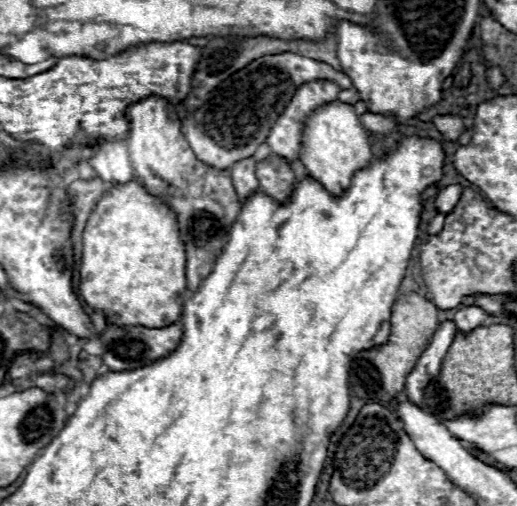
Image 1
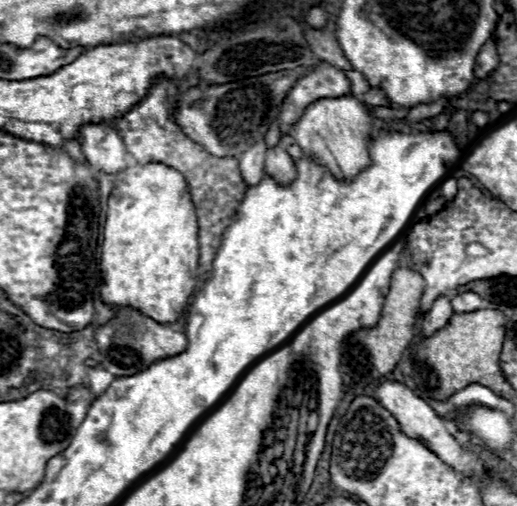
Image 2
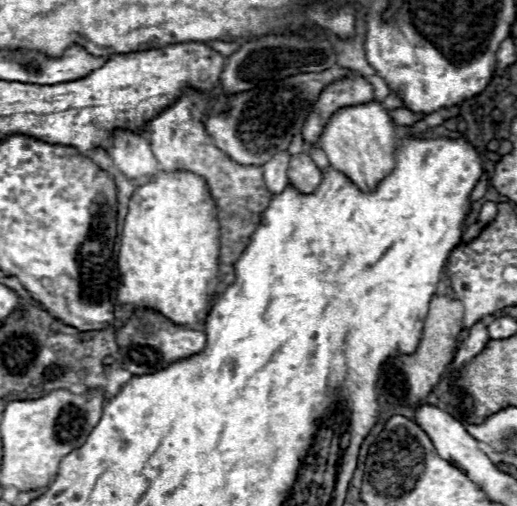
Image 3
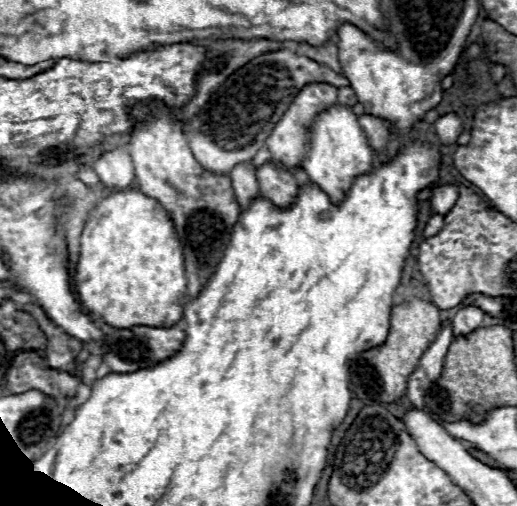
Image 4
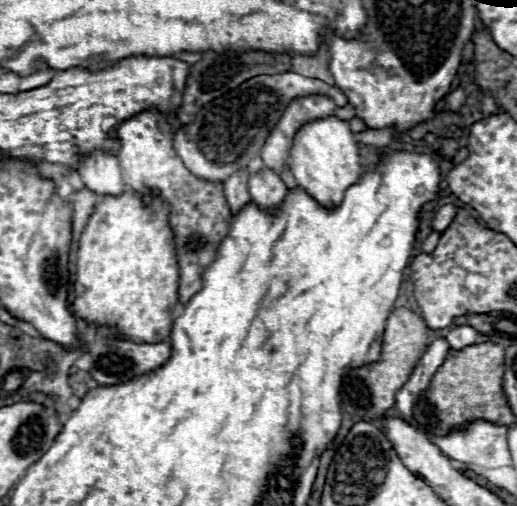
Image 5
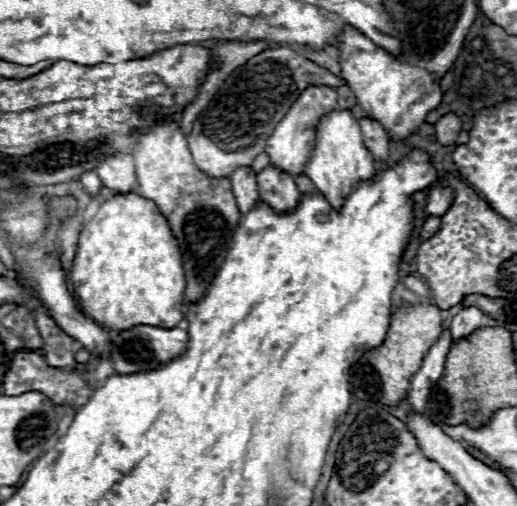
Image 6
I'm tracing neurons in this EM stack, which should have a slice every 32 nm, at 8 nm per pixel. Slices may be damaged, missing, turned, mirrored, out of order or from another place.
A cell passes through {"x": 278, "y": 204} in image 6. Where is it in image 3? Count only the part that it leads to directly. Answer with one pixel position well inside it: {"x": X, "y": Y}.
{"x": 305, "y": 176}

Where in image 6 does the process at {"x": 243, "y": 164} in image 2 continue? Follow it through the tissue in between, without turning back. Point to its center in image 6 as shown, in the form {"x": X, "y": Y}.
{"x": 244, "y": 181}

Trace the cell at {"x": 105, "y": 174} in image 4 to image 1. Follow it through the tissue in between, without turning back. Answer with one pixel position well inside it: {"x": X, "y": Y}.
{"x": 112, "y": 163}

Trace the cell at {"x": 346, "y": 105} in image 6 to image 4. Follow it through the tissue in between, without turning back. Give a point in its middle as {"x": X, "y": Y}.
{"x": 347, "y": 97}

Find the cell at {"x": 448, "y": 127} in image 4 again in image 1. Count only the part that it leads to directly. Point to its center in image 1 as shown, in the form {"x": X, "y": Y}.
{"x": 451, "y": 127}

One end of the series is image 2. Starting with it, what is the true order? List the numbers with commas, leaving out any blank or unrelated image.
2, 3, 5, 1, 4, 6

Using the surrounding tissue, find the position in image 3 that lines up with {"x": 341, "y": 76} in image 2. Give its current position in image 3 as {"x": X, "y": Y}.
{"x": 366, "y": 80}

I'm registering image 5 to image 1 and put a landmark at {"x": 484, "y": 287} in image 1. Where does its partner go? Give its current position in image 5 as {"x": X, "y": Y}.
{"x": 475, "y": 307}

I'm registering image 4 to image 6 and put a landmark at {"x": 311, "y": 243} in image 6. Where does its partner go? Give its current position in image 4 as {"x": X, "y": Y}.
{"x": 311, "y": 243}

